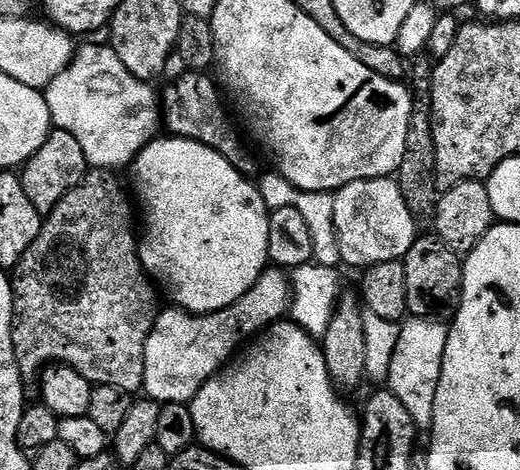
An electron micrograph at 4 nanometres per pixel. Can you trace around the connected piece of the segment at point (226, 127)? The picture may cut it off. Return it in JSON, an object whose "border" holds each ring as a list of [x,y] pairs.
{"border":[[[188,73],[188,74],[186,74],[186,75],[183,75],[183,76],[180,77],[179,79],[174,80],[174,82],[172,82],[172,83],[170,84],[170,86],[168,86],[168,87],[171,87],[171,88],[169,88],[167,92],[165,92],[165,93],[162,92],[162,95],[161,95],[161,123],[162,123],[162,126],[163,126],[164,128],[166,128],[166,130],[167,130],[167,127],[168,127],[168,129],[171,130],[171,131],[168,131],[168,132],[170,132],[170,134],[171,134],[172,136],[174,136],[174,138],[176,138],[176,139],[192,139],[193,141],[197,141],[197,142],[200,143],[201,145],[205,145],[205,146],[208,147],[209,149],[213,149],[213,150],[216,151],[217,153],[221,153],[222,155],[224,155],[224,156],[227,158],[227,160],[228,160],[231,164],[233,164],[233,165],[236,167],[236,169],[238,169],[238,171],[243,172],[244,175],[246,175],[246,176],[248,176],[248,177],[254,176],[254,175],[256,174],[256,171],[255,171],[255,159],[254,159],[253,156],[247,155],[246,149],[243,148],[243,143],[242,143],[241,140],[239,140],[239,135],[238,135],[237,132],[235,132],[235,127],[234,127],[233,124],[231,124],[231,119],[230,119],[229,116],[227,116],[227,111],[226,111],[226,109],[223,108],[223,99],[224,99],[224,96],[221,94],[220,88],[217,86],[217,83],[216,83],[216,87],[217,87],[217,88],[215,88],[215,83],[214,83],[213,80],[210,79],[209,76],[210,76],[210,74],[207,74],[207,73]]]}

